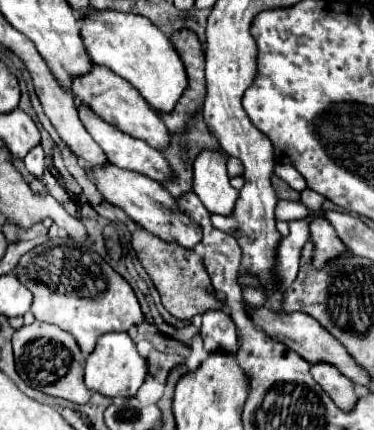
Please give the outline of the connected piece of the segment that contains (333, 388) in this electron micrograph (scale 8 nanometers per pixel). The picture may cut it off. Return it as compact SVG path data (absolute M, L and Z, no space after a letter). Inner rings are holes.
M325 361L311 363L311 375L325 389L325 393L329 393L329 397L333 397L333 401L339 409L353 409L353 405L357 401L355 385L351 379L341 375L337 367L333 367Z

